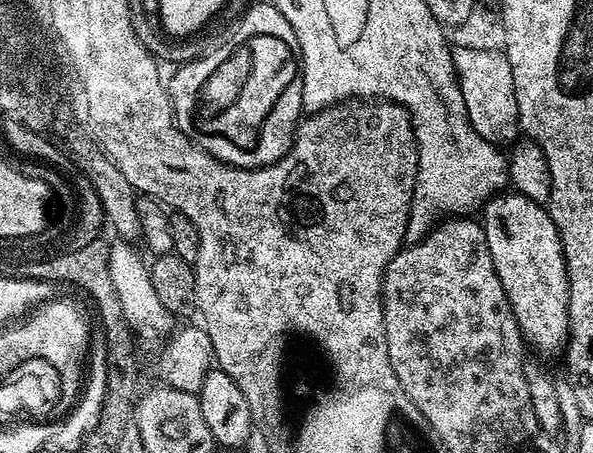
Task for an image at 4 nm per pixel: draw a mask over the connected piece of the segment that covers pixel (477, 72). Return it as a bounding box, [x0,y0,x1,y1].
[452,47,522,146]

